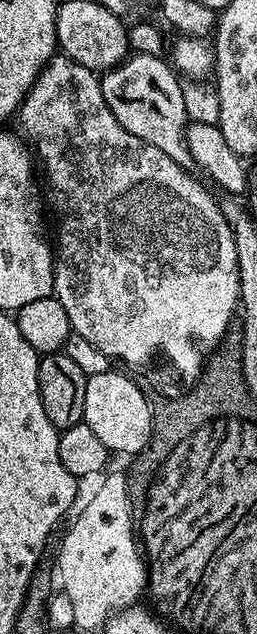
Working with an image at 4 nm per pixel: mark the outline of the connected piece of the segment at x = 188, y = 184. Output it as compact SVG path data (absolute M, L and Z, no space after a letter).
M57 54L46 64L45 69L37 75L37 80L26 94L24 102L17 109L16 120L21 127L20 135L31 145L40 167L41 164L45 167L45 180L49 183L50 194L53 195L53 208L57 211L53 295L63 306L63 310L67 310L70 329L98 347L103 354L109 356L110 361L122 360L125 364L145 366L141 364L147 363L156 352L162 352L173 363L173 368L179 375L186 376L189 382L196 381L210 351L209 344L217 346L225 339L231 328L229 323L233 320L233 308L235 312L241 298L241 279L235 258L235 238L221 212L218 197L213 197L192 176L194 173L190 169L181 168L171 158L167 158L163 150L155 150L155 146L123 130L123 126L119 126L119 118L111 114L111 106L107 106L107 98L103 98L98 73L75 62L70 56Z

